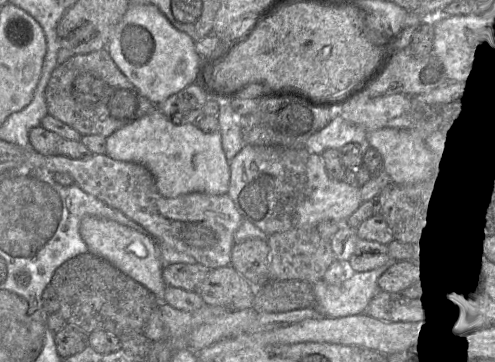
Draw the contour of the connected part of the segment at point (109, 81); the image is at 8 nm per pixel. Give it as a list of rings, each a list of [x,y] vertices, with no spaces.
[[[107,48],[74,55],[53,70],[45,89],[48,114],[69,125],[82,136],[109,136],[114,131],[157,108],[126,78]]]

